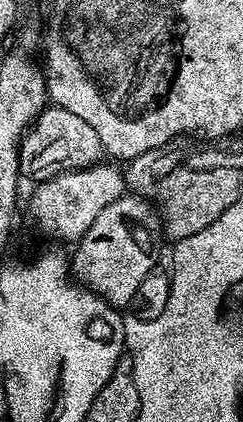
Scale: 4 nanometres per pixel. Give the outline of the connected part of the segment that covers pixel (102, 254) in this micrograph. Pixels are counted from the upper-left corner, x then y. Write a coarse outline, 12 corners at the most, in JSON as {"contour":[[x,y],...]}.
{"contour":[[124,193],[77,240],[73,278],[114,308],[158,259],[155,204]]}

